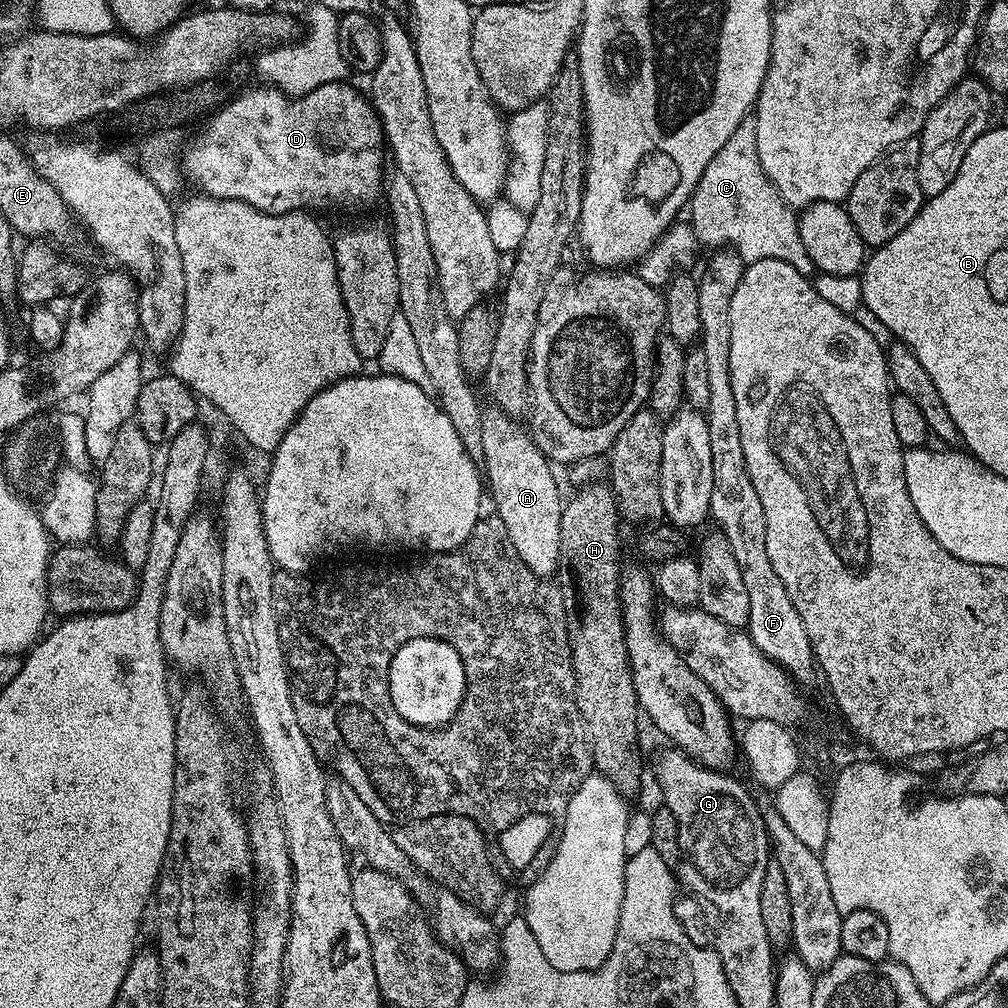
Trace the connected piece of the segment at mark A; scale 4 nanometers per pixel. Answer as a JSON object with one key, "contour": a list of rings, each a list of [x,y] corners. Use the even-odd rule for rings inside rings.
{"contour":[[[495,406],[483,409],[482,443],[485,458],[482,472],[486,484],[492,487],[492,500],[496,503],[495,515],[506,526],[510,542],[518,550],[522,562],[542,578],[551,577],[552,571],[562,564],[560,550],[560,509],[562,495],[556,485],[553,465],[538,450],[531,435],[519,428],[513,417]]]}

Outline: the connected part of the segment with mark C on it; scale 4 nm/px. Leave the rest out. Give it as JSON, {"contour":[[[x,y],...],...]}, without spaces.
{"contour":[[[751,119],[743,120],[734,130],[734,134],[730,134],[726,146],[722,146],[722,150],[718,150],[718,154],[714,154],[714,158],[710,158],[710,166],[706,166],[698,186],[692,192],[691,208],[690,223],[697,241],[701,245],[709,244],[709,249],[712,250],[720,250],[727,245],[744,261],[745,265],[766,258],[778,258],[787,264],[793,263],[792,244],[794,248],[802,242],[797,213],[785,204],[784,199],[778,194],[778,190],[766,178],[766,174],[758,162],[756,125]]]}

